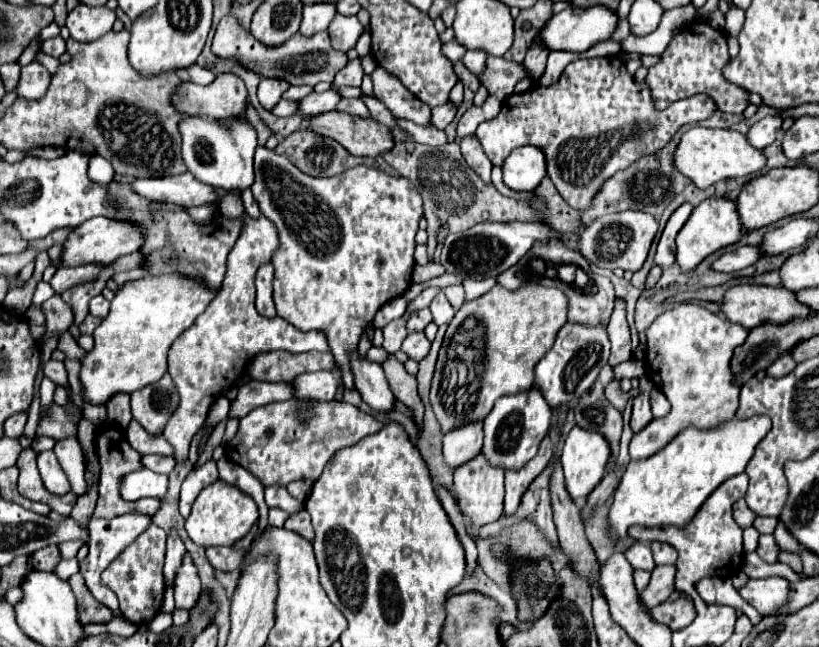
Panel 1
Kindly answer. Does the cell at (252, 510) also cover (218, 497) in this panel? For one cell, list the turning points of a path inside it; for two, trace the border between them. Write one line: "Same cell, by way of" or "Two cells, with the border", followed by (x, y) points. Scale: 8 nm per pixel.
Same cell, by way of (242, 517)

